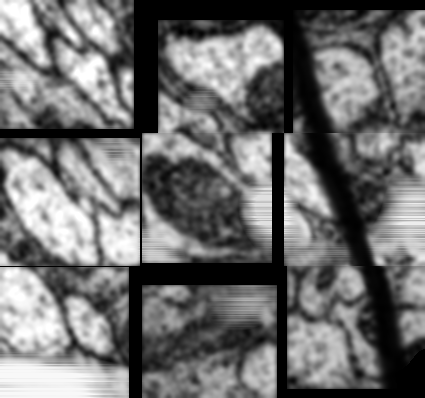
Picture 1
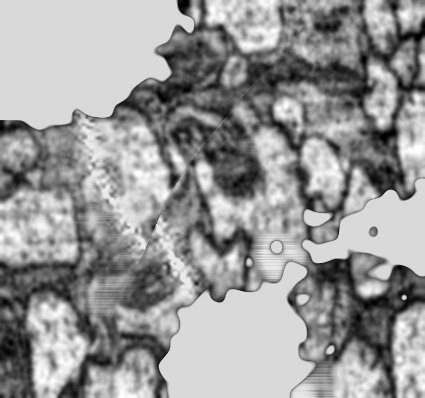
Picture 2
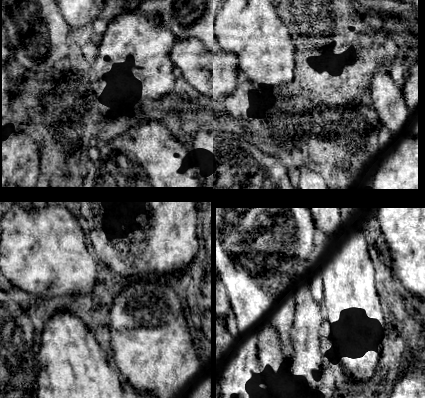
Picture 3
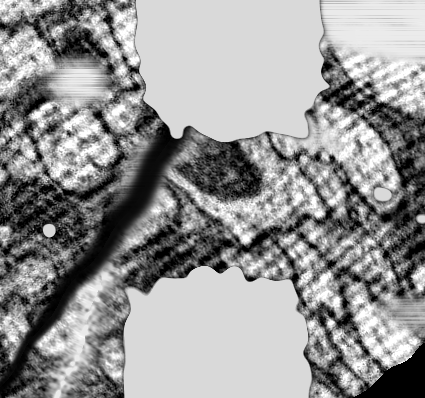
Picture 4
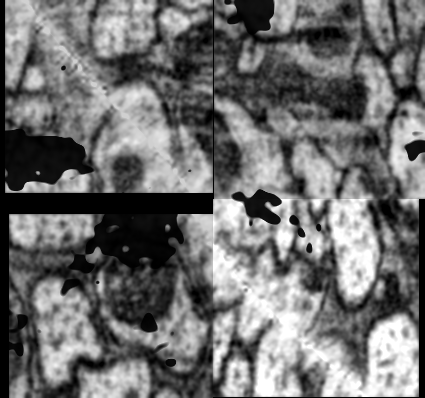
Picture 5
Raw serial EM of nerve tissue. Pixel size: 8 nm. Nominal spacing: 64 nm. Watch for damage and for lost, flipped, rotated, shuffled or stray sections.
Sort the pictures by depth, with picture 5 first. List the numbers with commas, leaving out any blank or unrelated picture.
5, 2, 4, 1, 3

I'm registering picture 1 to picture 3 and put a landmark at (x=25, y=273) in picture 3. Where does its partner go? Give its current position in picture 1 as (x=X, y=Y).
(x=324, y=56)

